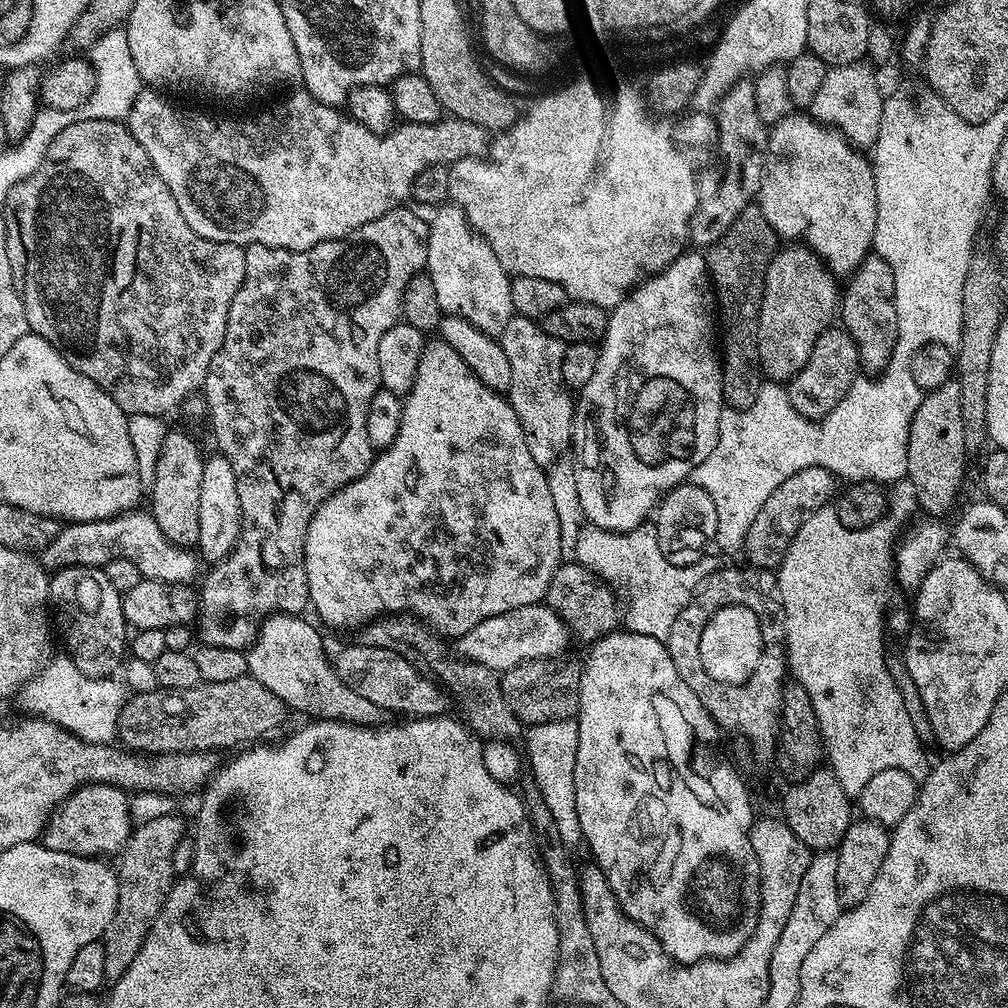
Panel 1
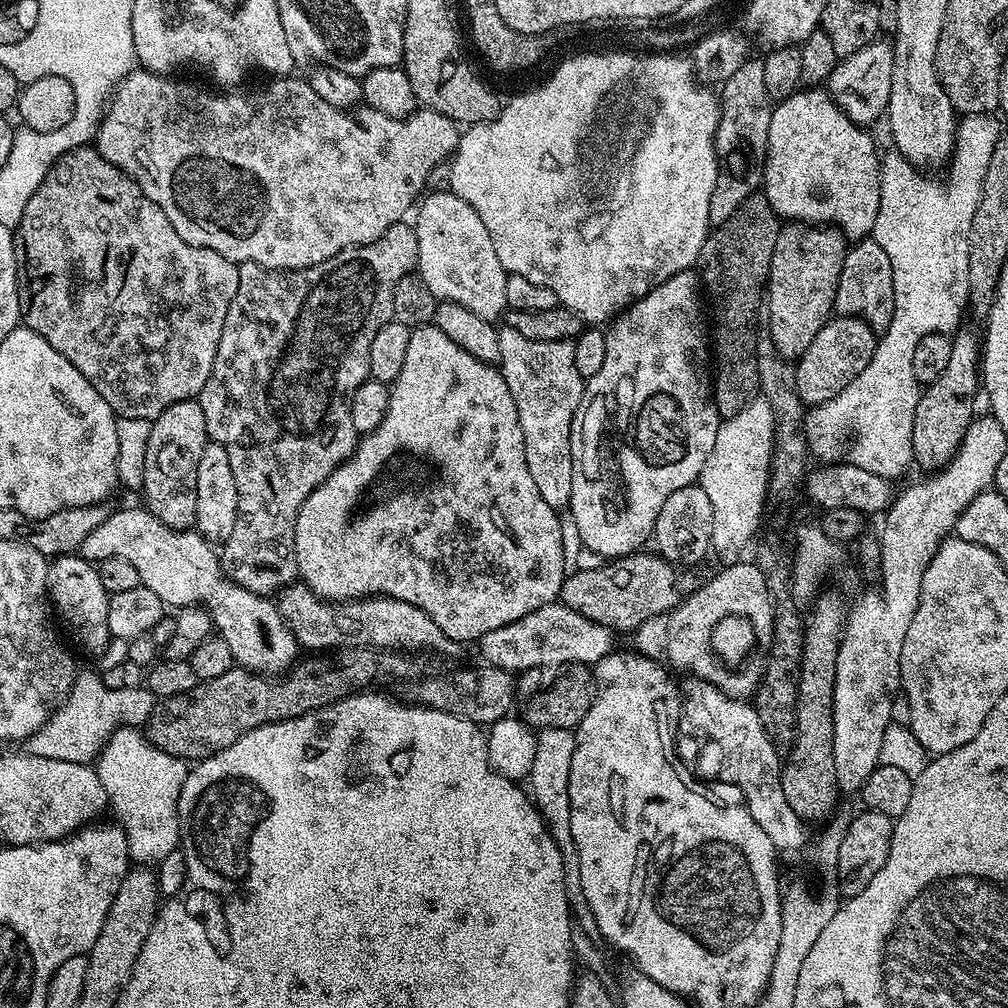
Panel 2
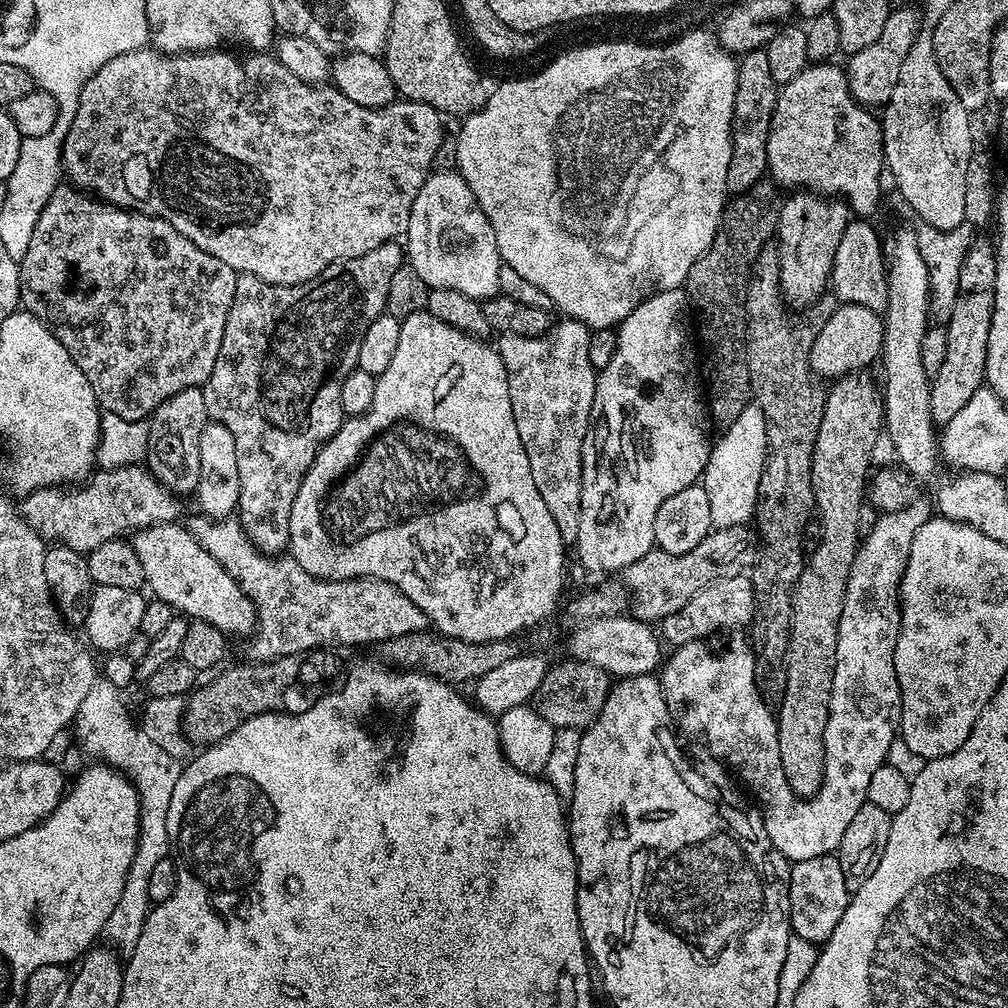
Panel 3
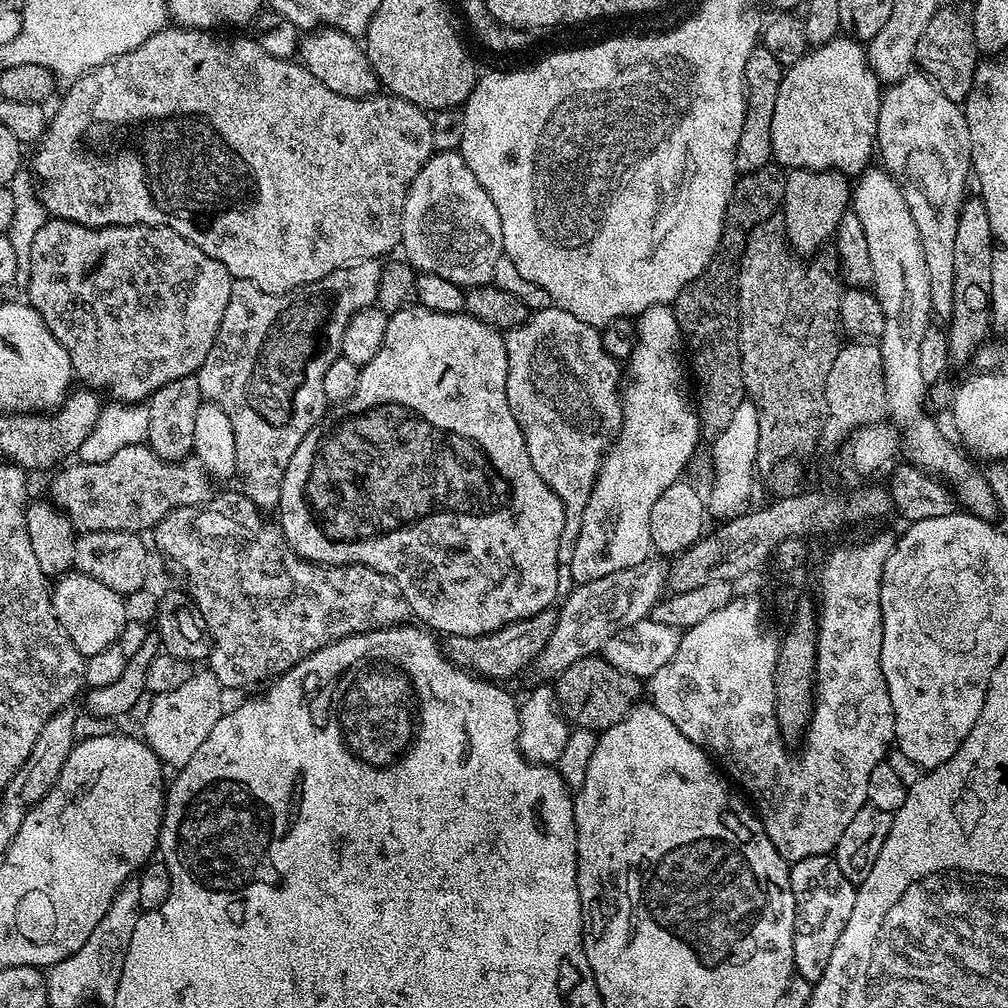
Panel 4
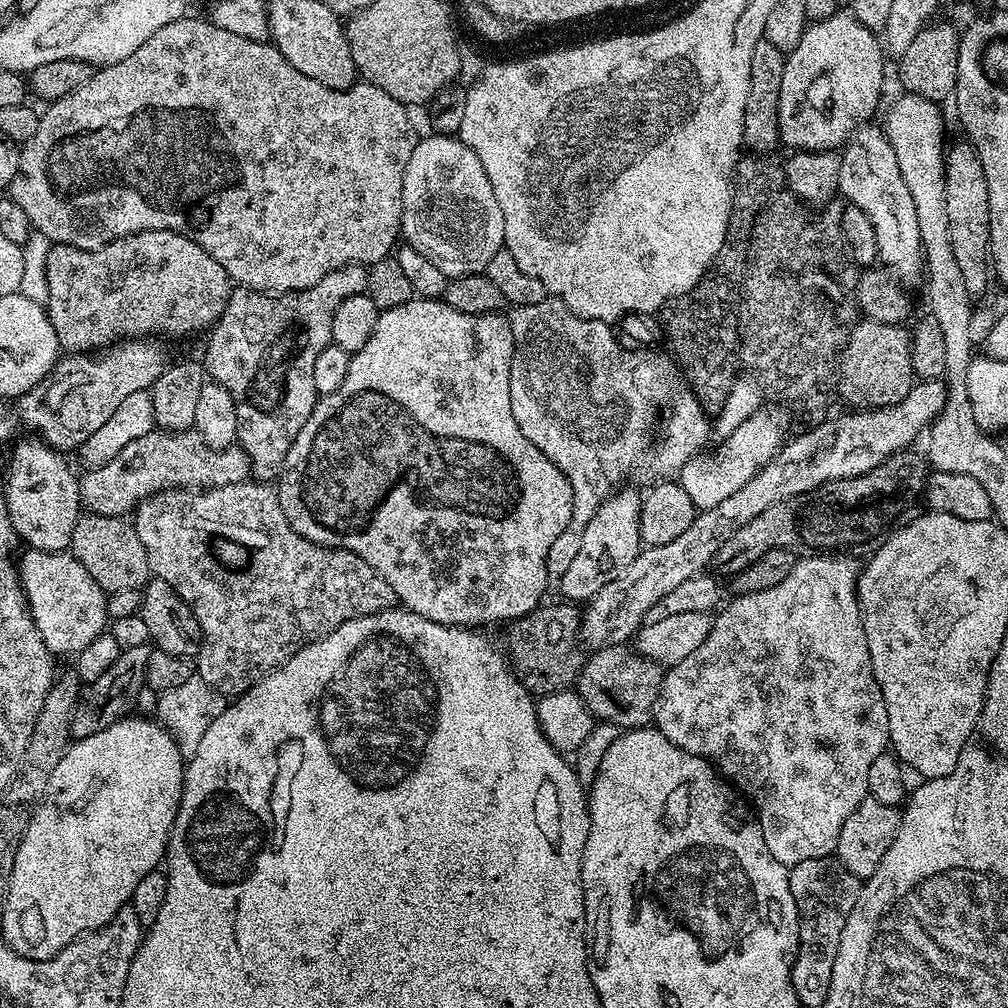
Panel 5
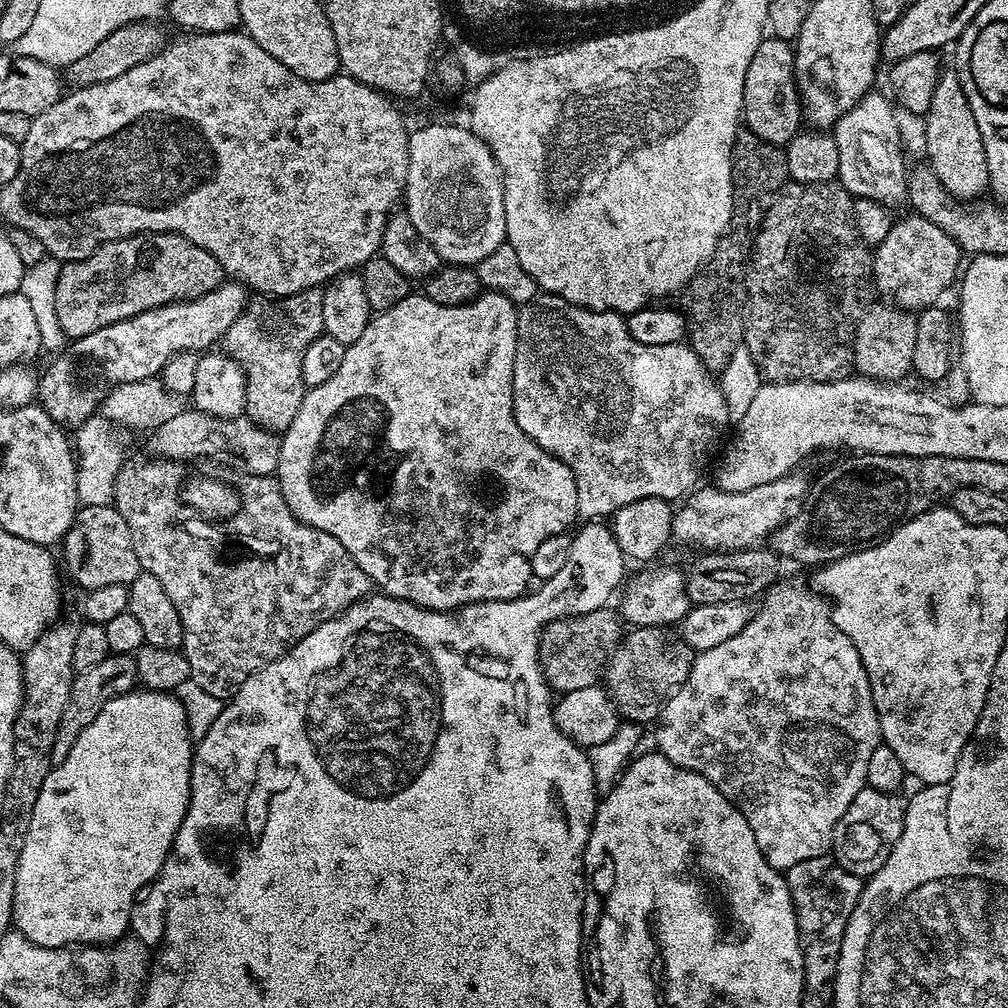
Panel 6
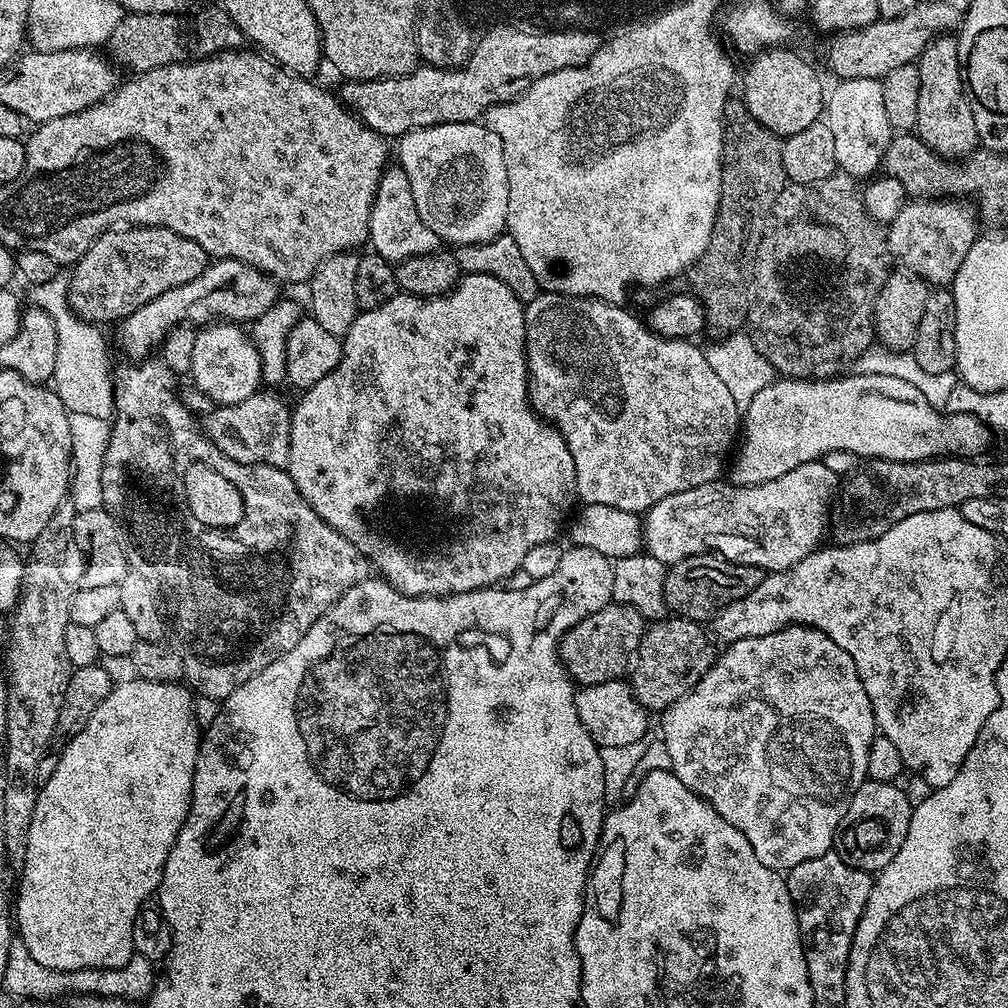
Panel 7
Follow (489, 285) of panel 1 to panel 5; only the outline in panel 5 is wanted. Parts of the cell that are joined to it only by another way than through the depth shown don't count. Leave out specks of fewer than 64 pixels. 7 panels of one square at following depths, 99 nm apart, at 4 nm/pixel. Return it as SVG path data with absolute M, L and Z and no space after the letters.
M428 134L425 140L424 137L417 139L414 154L410 154L410 162L406 162L402 202L404 213L400 227L407 247L430 258L430 262L434 262L434 266L438 266L438 270L449 278L483 273L490 258L494 258L494 254L504 247L502 210L498 210L498 198L494 198L490 178L486 178L486 170L482 170L478 154L474 154L474 150L456 136Z

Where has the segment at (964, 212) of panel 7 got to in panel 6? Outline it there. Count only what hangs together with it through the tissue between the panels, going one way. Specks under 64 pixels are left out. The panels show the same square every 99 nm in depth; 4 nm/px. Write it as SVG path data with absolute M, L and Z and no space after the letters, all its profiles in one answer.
M908 214L905 220L897 219L892 225L890 234L886 234L881 244L875 245L872 252L872 283L875 291L884 295L881 297L890 297L891 303L897 304L899 308L909 310L931 308L939 301L936 299L952 283L952 287L957 283L958 273L962 268L960 258L962 259L962 251L954 238L944 233L938 226L934 226L934 223L927 221L926 218L917 214Z

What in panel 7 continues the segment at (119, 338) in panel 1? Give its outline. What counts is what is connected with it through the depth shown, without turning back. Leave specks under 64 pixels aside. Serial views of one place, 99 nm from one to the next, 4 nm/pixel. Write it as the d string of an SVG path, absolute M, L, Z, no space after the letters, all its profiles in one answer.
M120 226L111 232L104 232L82 254L82 258L76 261L70 272L68 281L68 304L83 320L89 324L105 326L113 320L119 322L125 316L134 314L146 302L166 294L174 286L182 286L202 270L206 270L210 263L210 257L198 242L190 242L190 238L182 238L182 234L174 234L169 228L141 228L139 226Z

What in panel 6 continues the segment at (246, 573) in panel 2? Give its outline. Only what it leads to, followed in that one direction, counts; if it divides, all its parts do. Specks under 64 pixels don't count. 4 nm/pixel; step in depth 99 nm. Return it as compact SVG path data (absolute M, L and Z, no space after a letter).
M307 288L298 294L290 294L276 299L252 298L248 305L234 318L230 328L222 337L222 348L227 355L238 362L246 378L246 406L245 413L254 424L267 428L270 432L283 433L284 429L294 422L294 414L302 406L305 386L302 382L302 354L306 354L306 346L314 342L314 338L322 335L322 298L320 288Z

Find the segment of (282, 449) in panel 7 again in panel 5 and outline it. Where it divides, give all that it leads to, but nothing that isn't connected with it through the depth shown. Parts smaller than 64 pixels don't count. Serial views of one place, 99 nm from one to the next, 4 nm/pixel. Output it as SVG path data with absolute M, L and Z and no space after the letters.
M153 430L130 442L106 466L89 468L79 477L80 499L89 512L107 516L135 513L140 502L168 488L217 488L245 483L252 476L252 464L238 446L212 448L194 431L166 432Z

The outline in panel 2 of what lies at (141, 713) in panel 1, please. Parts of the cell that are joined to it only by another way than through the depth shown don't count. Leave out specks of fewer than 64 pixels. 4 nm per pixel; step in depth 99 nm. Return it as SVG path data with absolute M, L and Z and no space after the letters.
M346 648L339 653L340 668L327 660L327 655L312 654L309 660L301 659L292 665L287 672L273 678L268 674L250 672L246 668L233 666L219 678L201 680L189 690L187 696L174 696L161 703L149 718L146 735L150 743L166 750L166 754L174 754L185 762L199 762L208 756L226 750L242 734L254 730L258 726L266 726L283 720L293 720L332 704L336 700L346 700L353 692L365 691L375 680L383 676L397 676L400 682L419 680L422 676L431 676L437 671L437 661L427 652L401 652L390 648Z

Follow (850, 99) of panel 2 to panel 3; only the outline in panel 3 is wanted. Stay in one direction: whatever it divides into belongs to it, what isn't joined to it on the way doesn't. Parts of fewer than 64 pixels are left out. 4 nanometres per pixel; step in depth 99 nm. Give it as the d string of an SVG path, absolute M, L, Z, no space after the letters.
M893 7L886 18L882 35L871 46L866 46L866 50L858 50L847 57L848 85L850 94L857 102L872 110L888 103L890 94L894 94L898 73L902 70L902 58L906 58L906 54L910 52L910 46L916 41L916 33L921 28L922 16L915 7Z

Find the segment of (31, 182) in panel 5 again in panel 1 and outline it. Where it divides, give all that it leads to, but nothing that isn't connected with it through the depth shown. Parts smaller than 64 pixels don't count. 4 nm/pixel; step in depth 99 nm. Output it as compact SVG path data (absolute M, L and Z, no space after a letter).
M142 90L136 96L132 109L129 110L126 117L128 131L142 146L142 150L146 150L146 154L150 158L154 170L162 178L162 182L166 182L166 186L170 186L170 194L174 194L174 202L178 202L178 210L182 214L182 218L186 218L186 226L190 226L190 230L194 230L194 234L198 234L210 242L230 242L241 246L261 244L267 248L309 252L311 248L318 246L324 240L337 240L348 236L354 230L366 226L366 222L374 222L374 218L382 218L382 214L401 207L412 195L414 178L418 178L418 174L422 174L422 170L426 170L426 166L434 166L435 164L451 166L460 160L480 158L490 148L488 129L478 126L474 122L455 118L441 118L432 124L404 122L393 127L391 132L381 134L366 130L366 126L362 126L357 120L342 114L339 107L318 102L307 90L296 90L285 96L288 97L281 104L274 105L269 112L264 112L261 116L248 116L245 120L211 120L204 112L191 112L188 108L175 108L164 97L164 94L156 90Z

